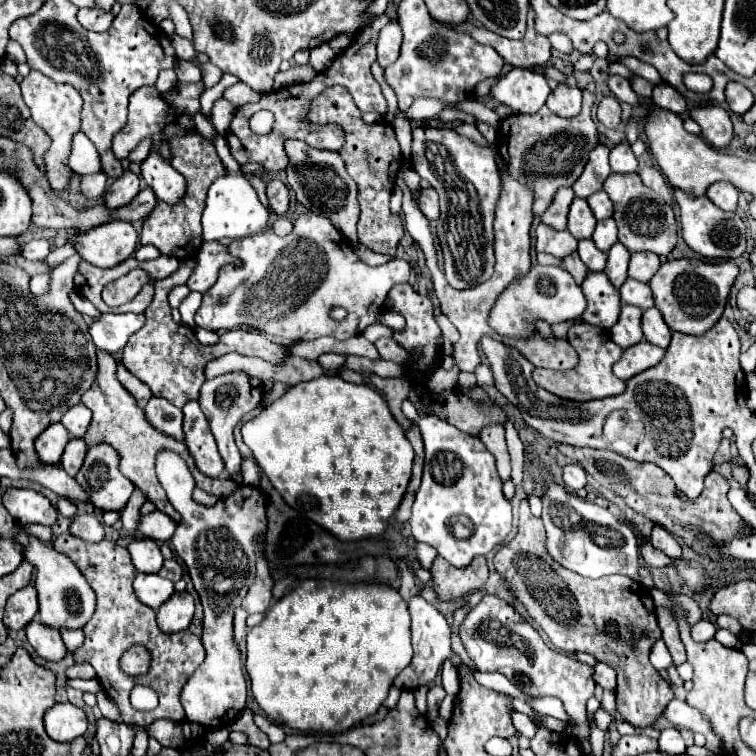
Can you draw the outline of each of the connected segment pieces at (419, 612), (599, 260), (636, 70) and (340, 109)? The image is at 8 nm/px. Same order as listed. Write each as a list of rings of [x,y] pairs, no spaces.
[[[421,595],[411,597],[407,605],[409,605],[409,613],[411,613],[411,633],[413,633],[413,651],[415,653],[413,653],[411,663],[395,677],[393,685],[399,689],[411,689],[413,691],[421,685],[429,685],[435,679],[435,675],[437,675],[437,671],[445,659],[449,659],[455,668],[460,664],[457,664],[457,657],[451,649],[451,641],[449,641],[451,631],[449,631],[445,617],[431,603],[427,603]]]
[[[581,239],[577,253],[581,261],[589,267],[589,271],[603,271],[607,265],[607,255],[599,251],[591,239]]]
[[[622,57],[620,62],[635,75],[641,76],[655,85],[662,82],[658,71],[652,65],[643,63],[634,57]]]
[[[329,87],[321,93],[321,97],[310,105],[308,119],[311,123],[321,125],[326,123],[339,123],[345,131],[345,147],[339,151],[339,155],[345,161],[347,173],[357,183],[357,199],[361,205],[361,215],[357,223],[357,235],[359,243],[363,243],[367,249],[375,253],[395,255],[395,249],[405,235],[403,223],[399,215],[391,215],[389,211],[389,197],[395,187],[395,177],[401,167],[401,149],[395,139],[395,131],[389,123],[379,121],[373,125],[367,125],[361,119],[361,111],[353,103],[351,95],[343,87]]]

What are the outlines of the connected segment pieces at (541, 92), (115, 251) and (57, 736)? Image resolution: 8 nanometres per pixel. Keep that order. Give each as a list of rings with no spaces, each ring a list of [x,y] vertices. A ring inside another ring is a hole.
[[[513,69],[493,85],[491,93],[497,101],[509,106],[514,114],[535,115],[545,105],[545,99],[551,93],[551,89],[547,87],[547,81],[539,73],[531,69]]]
[[[111,221],[111,223],[89,229],[85,235],[77,235],[75,241],[77,241],[77,253],[87,263],[109,269],[109,267],[115,267],[115,265],[119,265],[121,261],[125,261],[125,259],[129,259],[133,255],[133,251],[137,249],[139,237],[137,237],[137,231],[133,229],[131,223],[127,223],[127,221]]]
[[[55,703],[45,713],[45,731],[55,741],[71,743],[87,731],[87,717],[71,703]]]

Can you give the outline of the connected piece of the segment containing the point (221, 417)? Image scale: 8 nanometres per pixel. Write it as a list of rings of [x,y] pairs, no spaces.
[[[245,371],[225,373],[221,377],[205,381],[203,387],[201,387],[199,405],[201,405],[205,417],[211,423],[211,431],[215,435],[219,453],[221,453],[221,457],[225,461],[225,471],[231,473],[231,475],[235,471],[239,471],[239,465],[241,465],[241,455],[239,455],[239,449],[237,449],[237,445],[233,441],[233,429],[243,419],[245,413],[253,411],[259,405],[261,397],[263,397],[263,391],[259,387],[259,379],[257,377],[249,377],[249,373],[245,373]]]

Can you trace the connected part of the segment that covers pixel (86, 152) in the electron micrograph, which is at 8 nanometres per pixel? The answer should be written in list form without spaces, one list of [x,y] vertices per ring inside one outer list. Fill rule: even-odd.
[[[77,133],[73,139],[73,151],[69,157],[69,167],[77,175],[99,173],[101,171],[101,157],[97,151],[91,151],[93,145],[85,133]]]

